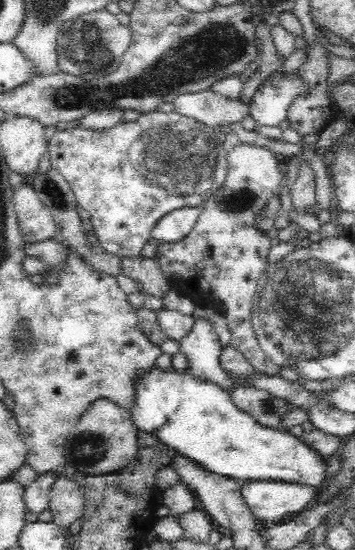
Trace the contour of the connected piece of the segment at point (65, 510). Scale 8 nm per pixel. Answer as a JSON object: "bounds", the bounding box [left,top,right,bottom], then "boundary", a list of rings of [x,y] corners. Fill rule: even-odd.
{"bounds":[49,474,84,531],"boundary":[[[67,474],[56,476],[54,479],[49,510],[52,512],[53,522],[65,531],[72,522],[83,516],[84,493],[80,485]]]}

